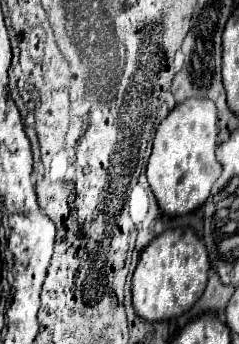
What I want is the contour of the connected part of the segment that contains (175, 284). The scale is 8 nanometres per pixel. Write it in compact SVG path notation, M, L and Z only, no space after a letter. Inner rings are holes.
M192 227L160 233L142 251L132 277L132 301L136 313L150 323L182 315L200 299L208 281L208 271L210 259L206 247Z

